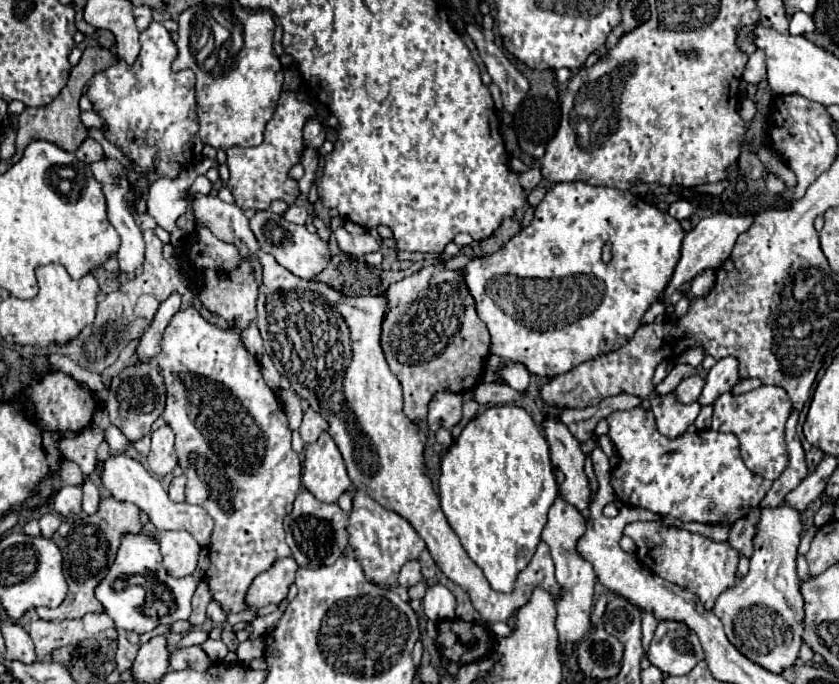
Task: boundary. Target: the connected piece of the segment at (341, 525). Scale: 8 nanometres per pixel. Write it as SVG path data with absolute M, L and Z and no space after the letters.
M309 491L297 495L293 511L285 517L283 529L287 533L287 545L299 567L315 569L335 563L347 547L347 513L337 503L321 503Z

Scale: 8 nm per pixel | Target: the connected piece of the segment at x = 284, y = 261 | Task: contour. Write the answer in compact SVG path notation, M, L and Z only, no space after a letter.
M257 211L249 223L251 223L251 231L257 237L261 249L265 253L273 255L281 267L289 269L293 275L297 275L301 279L313 279L315 275L319 275L331 259L327 243L319 235L309 233L303 225L285 221L281 215L273 213L273 211Z

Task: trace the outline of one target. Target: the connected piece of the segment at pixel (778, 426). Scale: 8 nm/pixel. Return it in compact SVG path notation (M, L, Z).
M761 385L759 389L753 389L739 397L735 397L731 393L721 395L717 399L717 403L713 405L711 429L731 431L733 435L737 435L737 439L741 443L741 457L743 457L745 465L753 473L775 481L787 467L783 431L785 431L785 423L787 423L789 415L791 415L791 401L789 401L787 393L781 387Z

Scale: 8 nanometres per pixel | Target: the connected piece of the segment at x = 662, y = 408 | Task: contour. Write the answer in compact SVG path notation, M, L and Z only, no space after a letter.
M669 393L665 397L653 395L649 399L649 409L655 415L657 429L665 437L681 437L681 433L687 431L687 427L695 421L699 413L699 403L681 405L675 401L675 395Z

